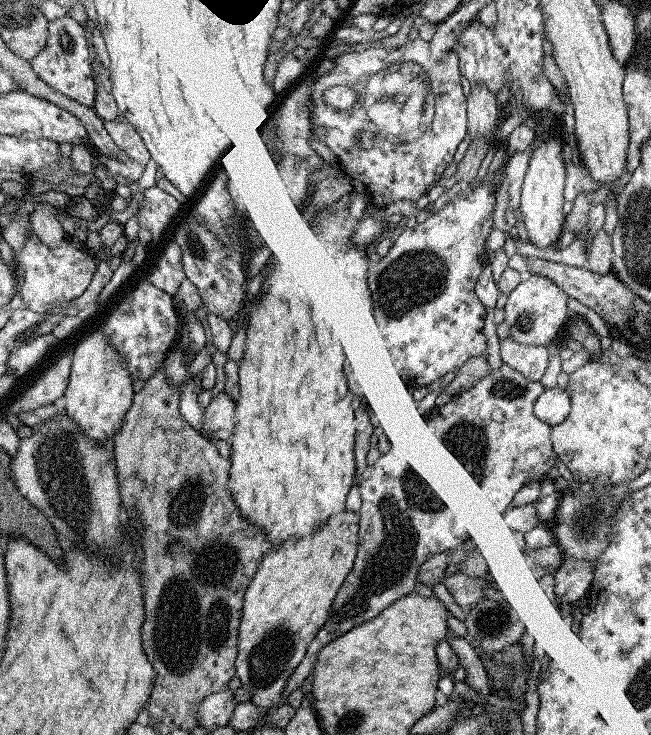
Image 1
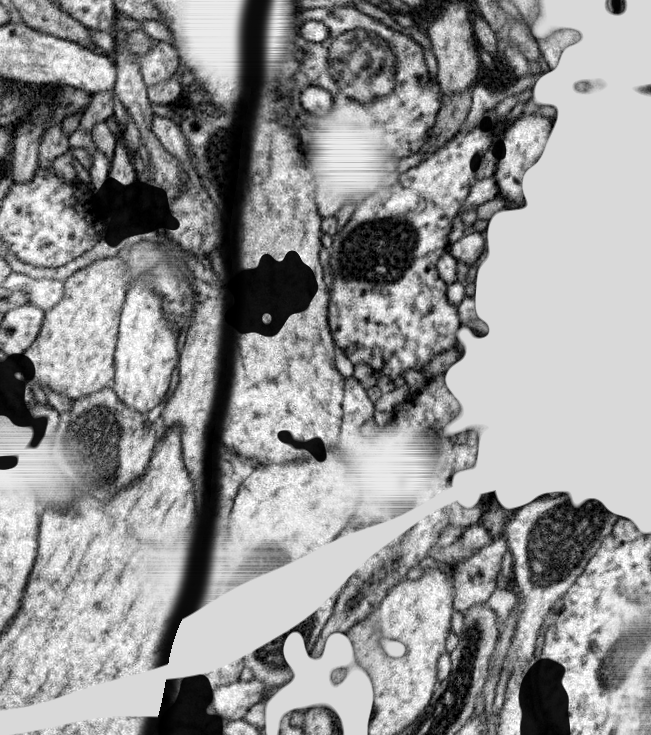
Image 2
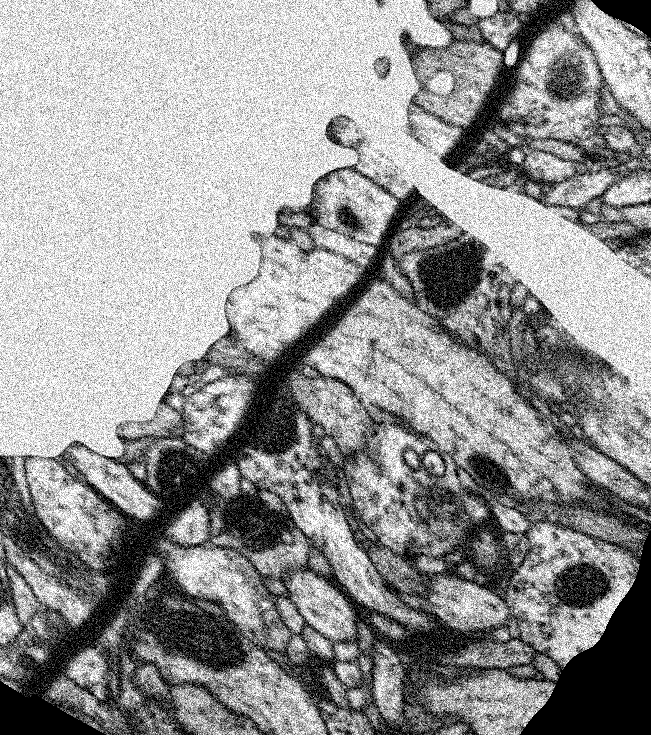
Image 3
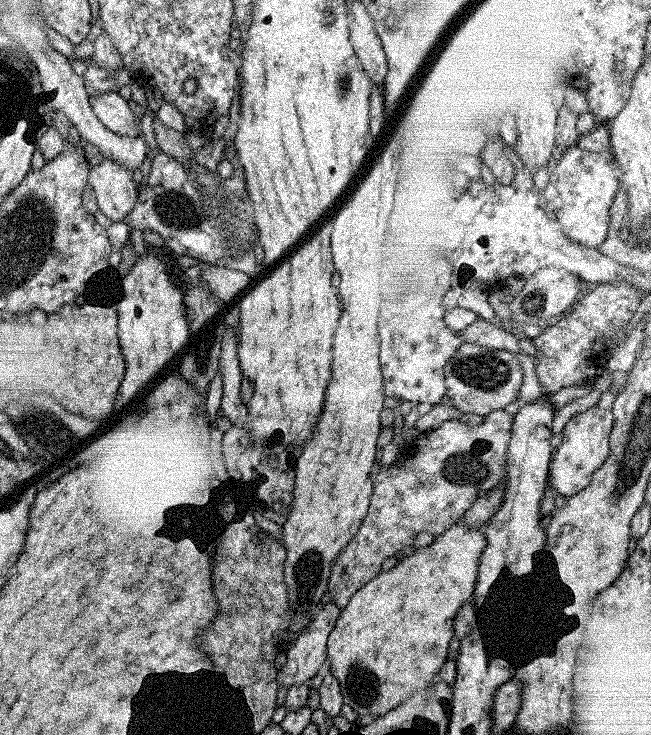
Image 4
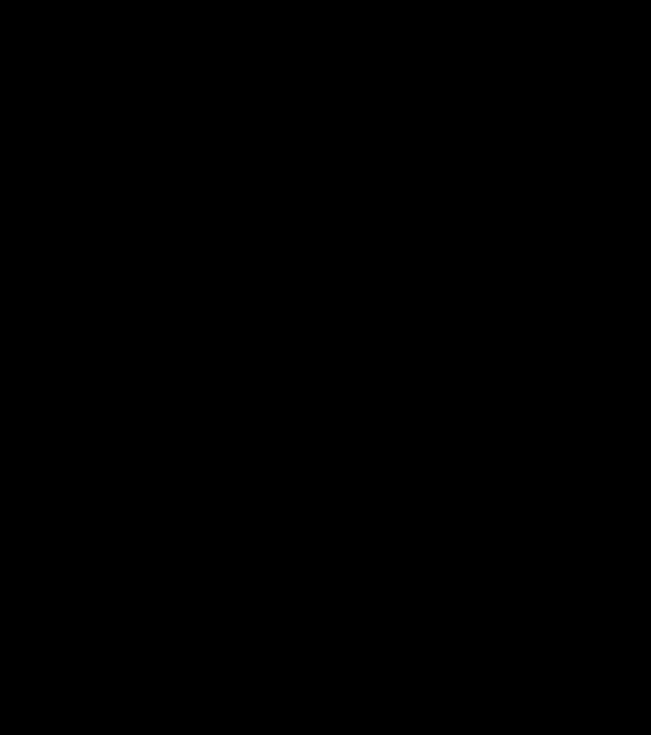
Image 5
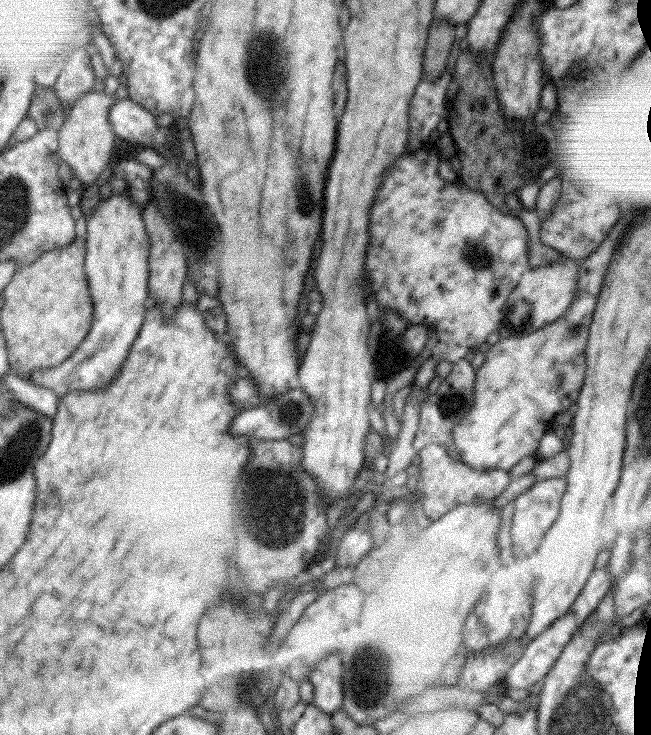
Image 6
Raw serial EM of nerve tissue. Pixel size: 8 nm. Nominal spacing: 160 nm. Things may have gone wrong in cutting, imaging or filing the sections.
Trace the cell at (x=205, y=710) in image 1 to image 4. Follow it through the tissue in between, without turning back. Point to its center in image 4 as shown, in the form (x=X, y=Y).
(x=303, y=662)

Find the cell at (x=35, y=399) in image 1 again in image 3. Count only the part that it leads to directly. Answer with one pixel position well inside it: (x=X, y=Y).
(x=462, y=83)

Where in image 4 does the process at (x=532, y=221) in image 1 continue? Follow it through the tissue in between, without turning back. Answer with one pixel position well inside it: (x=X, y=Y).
(x=536, y=117)

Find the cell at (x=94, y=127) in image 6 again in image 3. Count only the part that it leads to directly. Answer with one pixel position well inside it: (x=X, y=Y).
(x=543, y=167)

